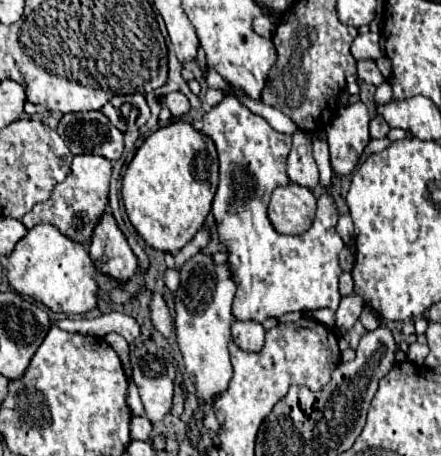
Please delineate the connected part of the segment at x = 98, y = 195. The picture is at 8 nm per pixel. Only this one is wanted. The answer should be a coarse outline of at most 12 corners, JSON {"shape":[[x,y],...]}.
{"shape":[[75,156],[67,178],[21,218],[89,244],[105,212],[111,162]]}

